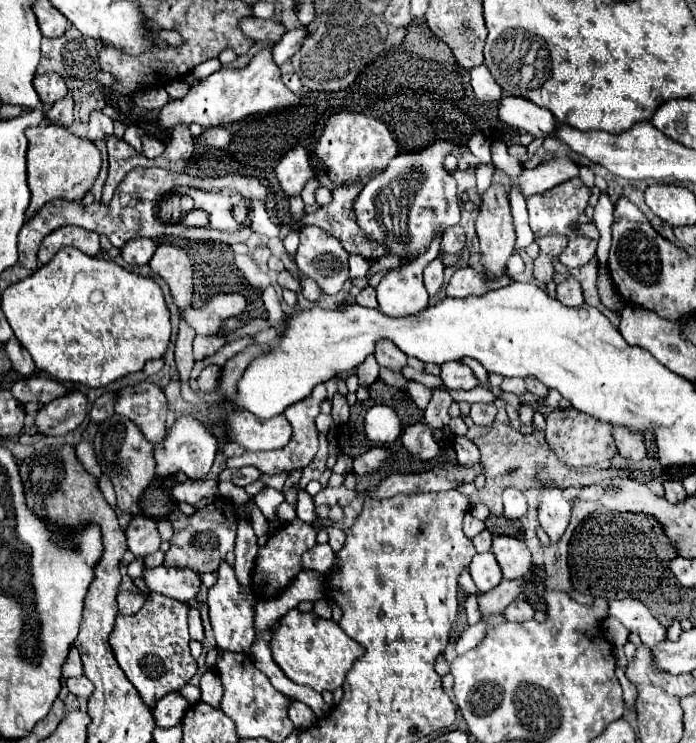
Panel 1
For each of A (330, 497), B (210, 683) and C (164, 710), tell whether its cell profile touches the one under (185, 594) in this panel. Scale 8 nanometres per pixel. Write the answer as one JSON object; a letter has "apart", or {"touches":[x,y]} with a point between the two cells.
{"A":"apart","B":"apart","C":"apart"}

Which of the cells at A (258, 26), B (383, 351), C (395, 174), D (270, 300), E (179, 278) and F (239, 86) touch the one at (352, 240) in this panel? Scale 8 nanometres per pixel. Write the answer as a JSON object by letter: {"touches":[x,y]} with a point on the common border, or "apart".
{"A":"apart","B":"apart","C":{"touches":[361,228]},"D":"apart","E":"apart","F":"apart"}

